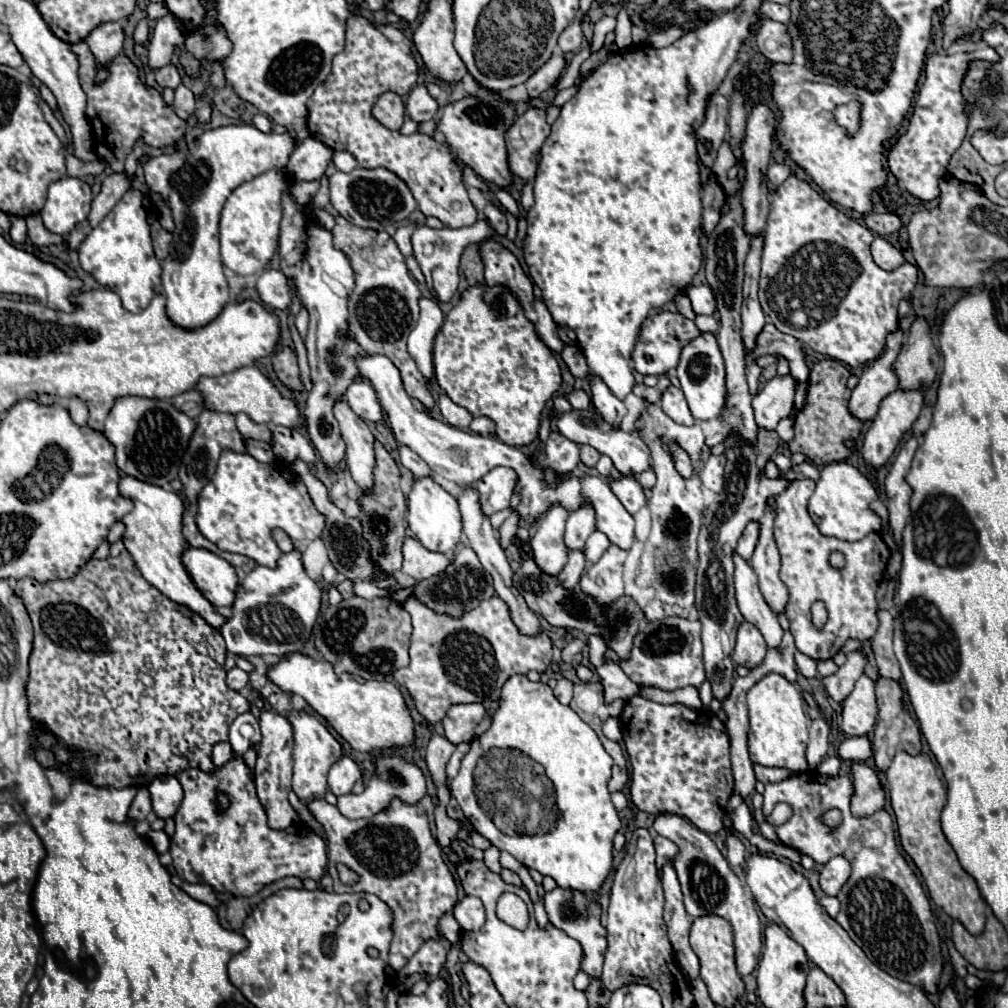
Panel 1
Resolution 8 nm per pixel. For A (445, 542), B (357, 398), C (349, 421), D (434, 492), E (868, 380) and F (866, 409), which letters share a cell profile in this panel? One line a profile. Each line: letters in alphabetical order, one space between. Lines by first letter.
A D
B
C
E F

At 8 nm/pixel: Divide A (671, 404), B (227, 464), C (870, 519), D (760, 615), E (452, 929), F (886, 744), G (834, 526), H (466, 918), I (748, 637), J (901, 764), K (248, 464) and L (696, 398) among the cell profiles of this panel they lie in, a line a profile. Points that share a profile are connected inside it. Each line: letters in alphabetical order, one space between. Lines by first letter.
A
B K
C G
D
E
F
H
I
J
L

